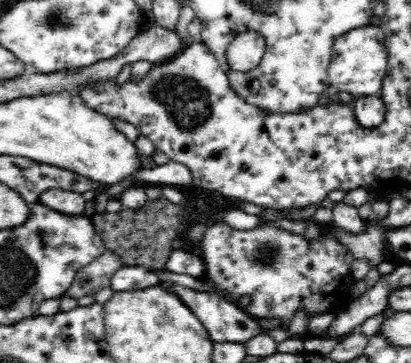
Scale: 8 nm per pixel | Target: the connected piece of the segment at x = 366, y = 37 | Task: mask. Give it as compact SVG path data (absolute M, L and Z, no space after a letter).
M372 25L351 30L336 38L328 67L329 82L333 86L337 86L339 90L355 96L380 96L388 69L385 38L386 36L380 28Z

